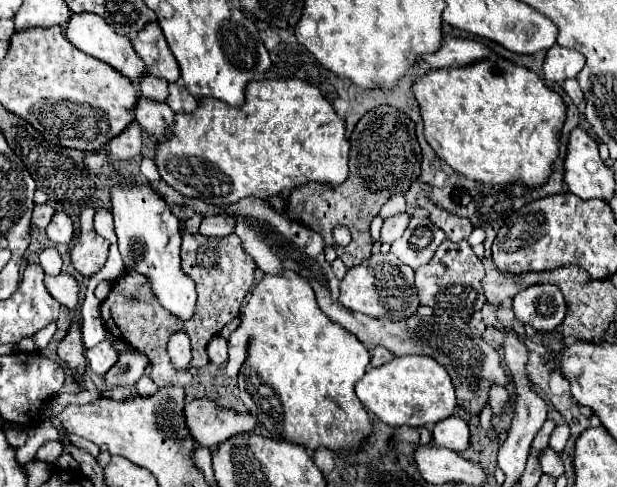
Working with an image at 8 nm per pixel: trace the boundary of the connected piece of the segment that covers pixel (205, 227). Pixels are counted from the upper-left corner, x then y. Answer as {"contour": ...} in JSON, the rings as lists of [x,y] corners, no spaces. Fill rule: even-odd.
{"contour":[[[218,213],[212,217],[206,217],[200,225],[202,235],[214,235],[214,237],[228,237],[234,233],[236,227],[236,217],[230,213]]]}

